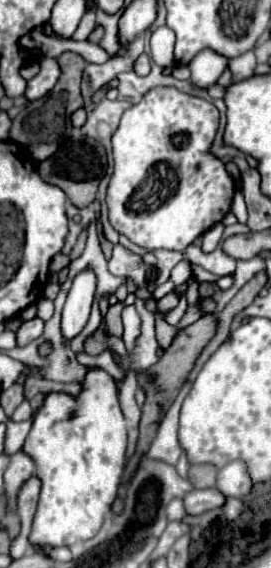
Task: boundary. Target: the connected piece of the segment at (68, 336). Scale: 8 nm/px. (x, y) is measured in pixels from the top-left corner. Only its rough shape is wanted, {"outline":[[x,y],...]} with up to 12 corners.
{"outline":[[95,276],[73,278],[63,308],[61,334],[73,340],[89,320]]}

